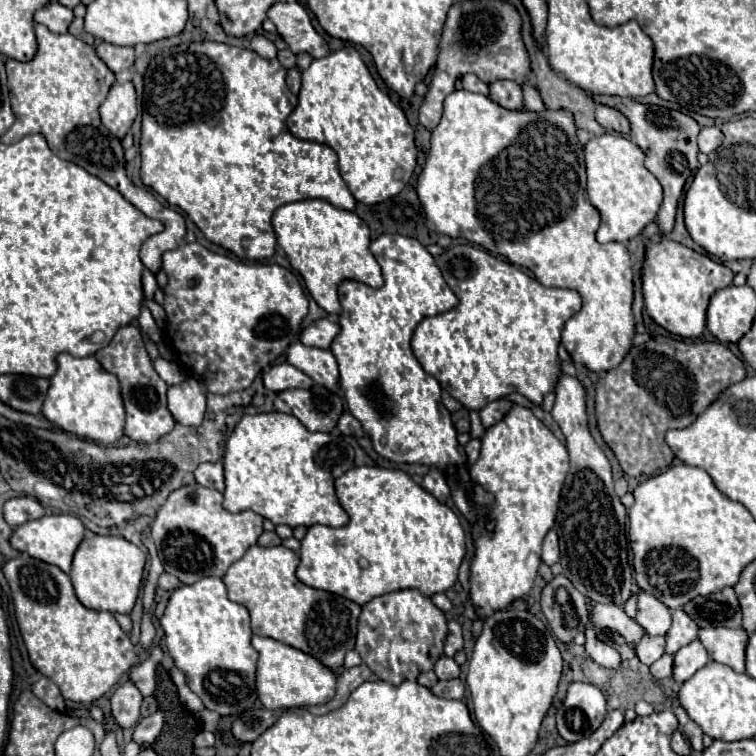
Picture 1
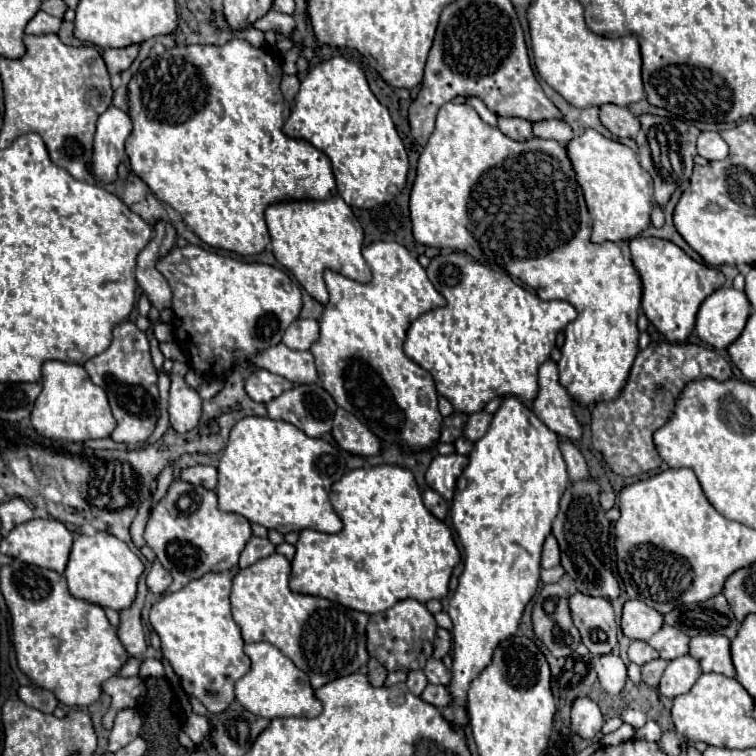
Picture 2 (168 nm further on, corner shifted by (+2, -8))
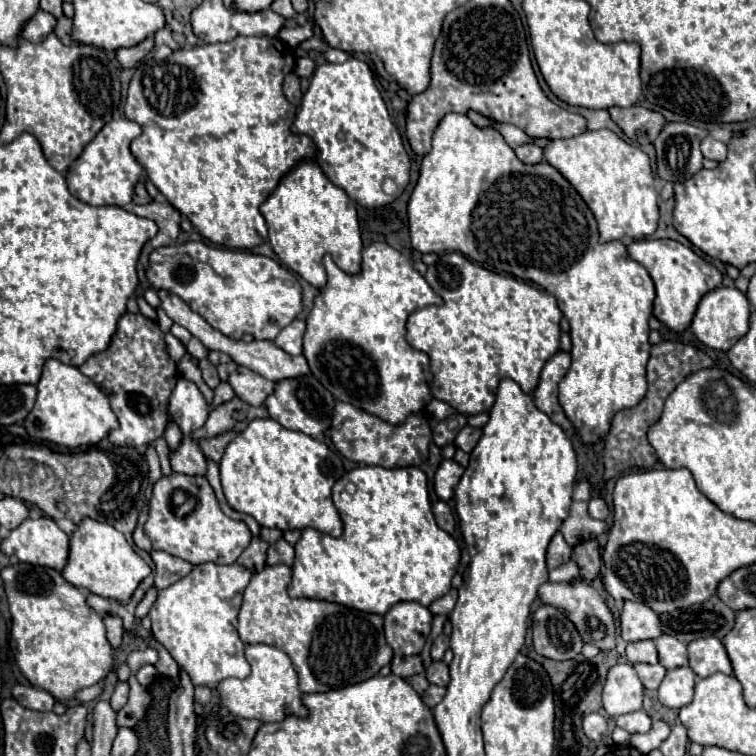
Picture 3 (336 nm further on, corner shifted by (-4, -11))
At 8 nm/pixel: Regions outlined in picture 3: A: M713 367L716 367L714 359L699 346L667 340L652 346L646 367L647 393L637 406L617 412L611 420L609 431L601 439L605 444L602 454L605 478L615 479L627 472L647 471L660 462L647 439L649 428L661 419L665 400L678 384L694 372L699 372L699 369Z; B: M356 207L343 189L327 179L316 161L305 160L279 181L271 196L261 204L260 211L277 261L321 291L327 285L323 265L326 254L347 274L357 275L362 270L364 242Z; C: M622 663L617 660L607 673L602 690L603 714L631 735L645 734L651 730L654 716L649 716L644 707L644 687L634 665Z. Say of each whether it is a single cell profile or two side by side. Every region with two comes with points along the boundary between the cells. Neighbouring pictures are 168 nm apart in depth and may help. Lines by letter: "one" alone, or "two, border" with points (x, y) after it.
A: one
B: one
C: two, border (643, 707), (638, 710), (622, 713), (613, 719)

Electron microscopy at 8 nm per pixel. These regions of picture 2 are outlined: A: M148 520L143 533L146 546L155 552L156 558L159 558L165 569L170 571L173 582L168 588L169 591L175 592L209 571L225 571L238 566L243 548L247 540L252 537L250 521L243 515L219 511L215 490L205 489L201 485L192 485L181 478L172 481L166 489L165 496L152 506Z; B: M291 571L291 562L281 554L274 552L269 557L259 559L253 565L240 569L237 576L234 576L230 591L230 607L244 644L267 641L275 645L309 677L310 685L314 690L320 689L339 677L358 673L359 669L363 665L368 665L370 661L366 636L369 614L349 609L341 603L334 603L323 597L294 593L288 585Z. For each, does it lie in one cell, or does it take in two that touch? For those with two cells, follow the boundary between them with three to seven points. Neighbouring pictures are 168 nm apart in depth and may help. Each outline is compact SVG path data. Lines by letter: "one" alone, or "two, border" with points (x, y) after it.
A: one
B: one

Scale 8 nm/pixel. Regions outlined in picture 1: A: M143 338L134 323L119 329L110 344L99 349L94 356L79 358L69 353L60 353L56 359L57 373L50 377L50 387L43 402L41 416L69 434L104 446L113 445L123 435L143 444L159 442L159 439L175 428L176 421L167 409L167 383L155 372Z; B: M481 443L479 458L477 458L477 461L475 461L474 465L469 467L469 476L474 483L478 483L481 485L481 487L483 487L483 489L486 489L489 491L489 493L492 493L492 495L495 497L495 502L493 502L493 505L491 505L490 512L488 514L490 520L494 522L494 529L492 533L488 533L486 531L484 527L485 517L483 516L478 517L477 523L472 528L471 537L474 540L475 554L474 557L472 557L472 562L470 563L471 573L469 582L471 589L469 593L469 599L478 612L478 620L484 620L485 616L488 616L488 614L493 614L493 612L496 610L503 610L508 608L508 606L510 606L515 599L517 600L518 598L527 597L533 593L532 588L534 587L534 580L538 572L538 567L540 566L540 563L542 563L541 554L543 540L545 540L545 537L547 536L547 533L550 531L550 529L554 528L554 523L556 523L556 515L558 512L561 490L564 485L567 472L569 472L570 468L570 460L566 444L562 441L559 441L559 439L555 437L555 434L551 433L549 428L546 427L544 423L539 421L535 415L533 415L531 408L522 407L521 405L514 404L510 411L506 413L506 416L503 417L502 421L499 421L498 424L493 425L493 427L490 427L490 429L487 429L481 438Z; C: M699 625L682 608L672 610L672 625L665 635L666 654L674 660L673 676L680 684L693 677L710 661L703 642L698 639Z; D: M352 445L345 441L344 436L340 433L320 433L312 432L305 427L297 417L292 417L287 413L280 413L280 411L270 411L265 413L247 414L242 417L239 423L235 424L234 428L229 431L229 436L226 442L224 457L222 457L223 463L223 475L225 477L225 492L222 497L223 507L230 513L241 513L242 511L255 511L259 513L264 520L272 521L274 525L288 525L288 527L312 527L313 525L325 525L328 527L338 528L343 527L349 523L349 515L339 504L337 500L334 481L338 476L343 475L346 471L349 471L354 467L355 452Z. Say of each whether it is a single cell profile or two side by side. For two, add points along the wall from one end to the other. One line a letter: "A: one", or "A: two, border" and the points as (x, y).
A: two, border (94, 356), (106, 370), (116, 376), (120, 383), (125, 412), (125, 434)
B: one
C: two, border (697, 638), (695, 637), (681, 646), (671, 655)
D: one

